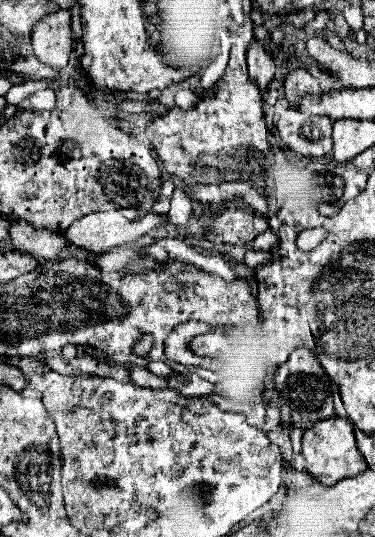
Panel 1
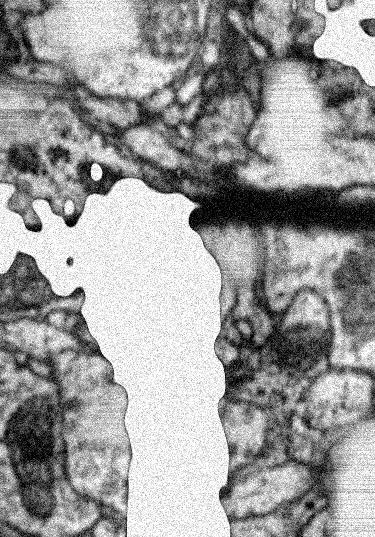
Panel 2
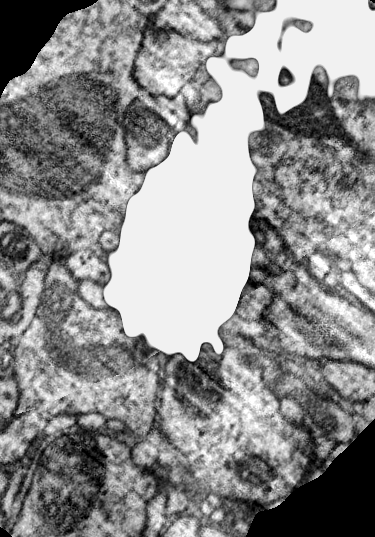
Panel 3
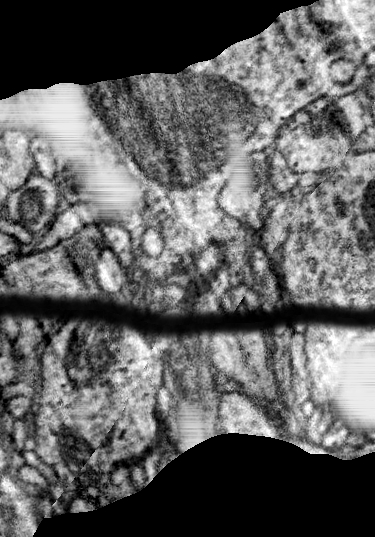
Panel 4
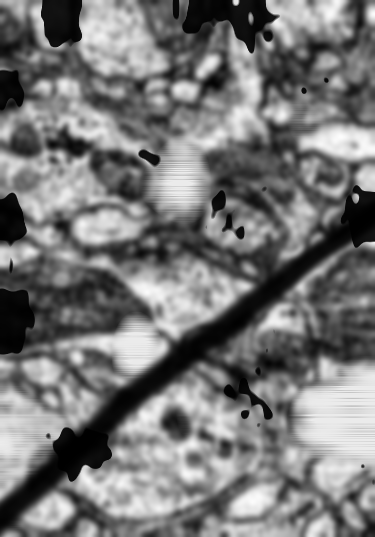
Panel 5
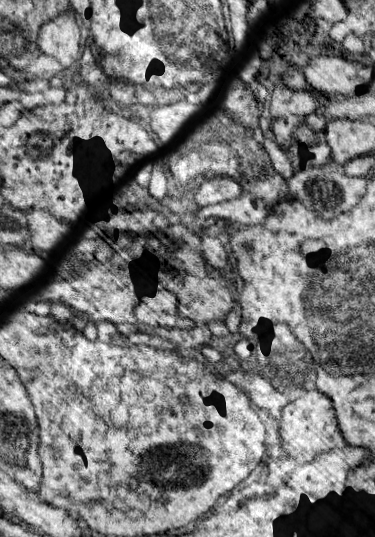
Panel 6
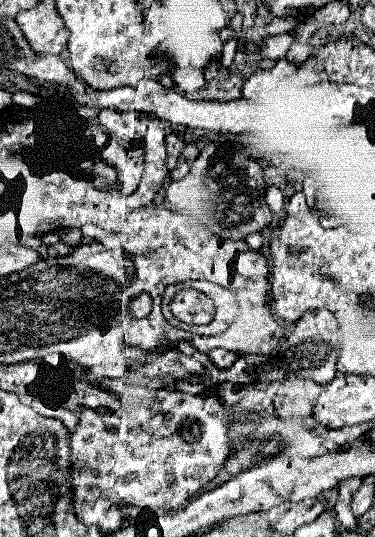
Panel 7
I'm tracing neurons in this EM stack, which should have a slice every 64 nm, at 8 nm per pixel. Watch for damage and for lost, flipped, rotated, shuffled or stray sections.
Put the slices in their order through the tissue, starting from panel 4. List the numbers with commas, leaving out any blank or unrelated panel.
4, 3, 6, 1, 5, 2, 7

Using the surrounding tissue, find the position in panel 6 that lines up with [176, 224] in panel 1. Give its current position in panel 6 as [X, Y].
[155, 193]

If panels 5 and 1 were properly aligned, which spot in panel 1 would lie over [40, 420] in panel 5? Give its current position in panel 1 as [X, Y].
[29, 417]

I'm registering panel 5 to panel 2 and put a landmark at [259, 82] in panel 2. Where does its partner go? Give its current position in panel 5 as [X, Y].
[268, 70]

